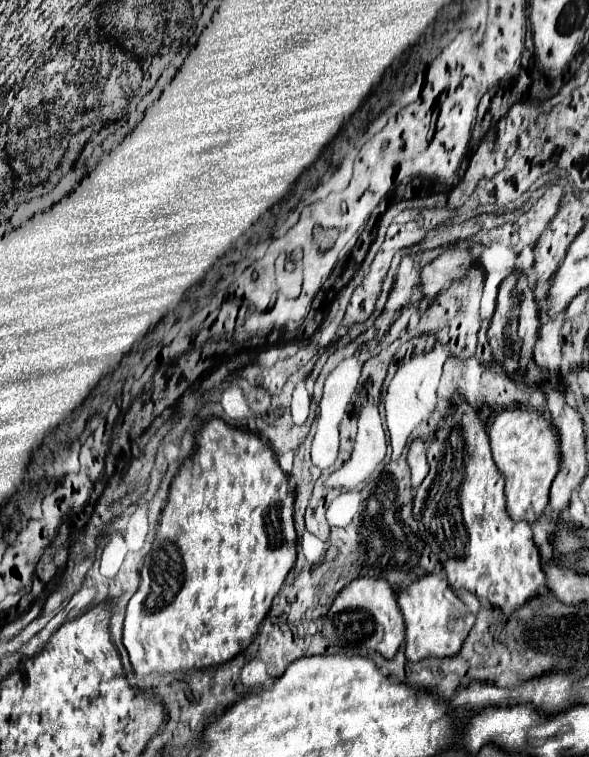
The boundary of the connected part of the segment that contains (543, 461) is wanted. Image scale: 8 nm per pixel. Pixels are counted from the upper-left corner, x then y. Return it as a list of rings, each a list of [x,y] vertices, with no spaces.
[[[506,407],[498,411],[492,419],[490,447],[492,459],[506,481],[506,499],[512,519],[534,523],[548,505],[550,485],[556,479],[562,465],[560,437],[556,433],[552,419],[538,411]]]

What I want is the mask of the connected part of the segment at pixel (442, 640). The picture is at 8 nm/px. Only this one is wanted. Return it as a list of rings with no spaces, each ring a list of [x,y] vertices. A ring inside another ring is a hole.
[[[434,571],[422,577],[418,583],[410,583],[396,593],[400,613],[406,627],[406,659],[416,663],[426,657],[452,657],[460,651],[460,645],[474,625],[474,615],[454,595],[448,579],[442,571]]]

